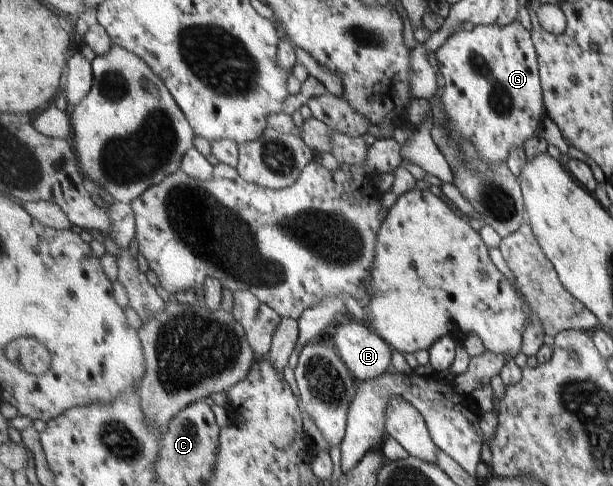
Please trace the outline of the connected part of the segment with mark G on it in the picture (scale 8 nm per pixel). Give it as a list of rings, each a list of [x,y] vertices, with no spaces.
[[[519,20],[505,26],[482,23],[471,31],[456,32],[436,51],[436,57],[437,69],[445,79],[440,98],[445,105],[445,124],[451,140],[472,140],[481,156],[489,162],[507,163],[514,149],[522,148],[531,137],[538,137],[537,131],[541,130],[542,117],[546,114],[539,55],[531,31]]]

